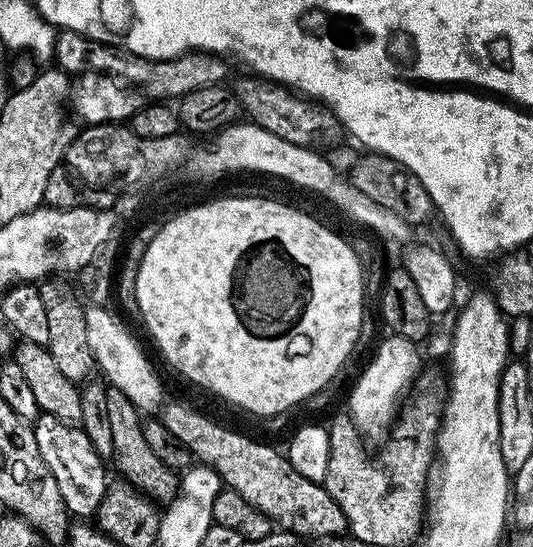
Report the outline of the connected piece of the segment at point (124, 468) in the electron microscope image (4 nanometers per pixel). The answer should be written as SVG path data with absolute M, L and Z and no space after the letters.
M108 387L106 393L106 406L108 419L110 420L110 430L114 437L114 453L111 462L116 463L119 474L127 481L148 496L149 499L160 505L167 505L176 497L176 492L180 489L180 480L177 472L172 471L166 465L162 465L162 460L150 449L146 442L146 437L142 437L142 415L117 387Z

